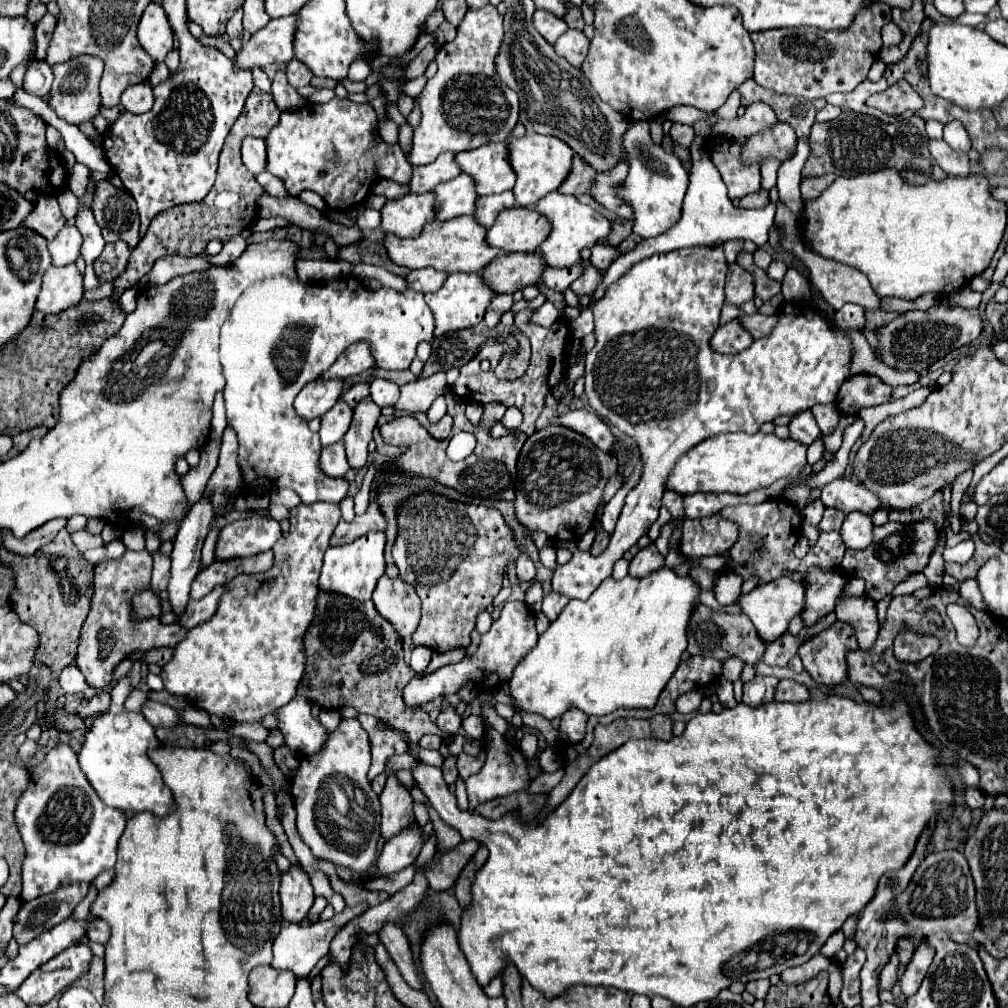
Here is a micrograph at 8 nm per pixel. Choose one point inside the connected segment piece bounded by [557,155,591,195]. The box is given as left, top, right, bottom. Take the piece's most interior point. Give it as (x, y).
(576, 183)

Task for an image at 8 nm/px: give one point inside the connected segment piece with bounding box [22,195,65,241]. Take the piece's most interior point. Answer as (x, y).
(46, 216)

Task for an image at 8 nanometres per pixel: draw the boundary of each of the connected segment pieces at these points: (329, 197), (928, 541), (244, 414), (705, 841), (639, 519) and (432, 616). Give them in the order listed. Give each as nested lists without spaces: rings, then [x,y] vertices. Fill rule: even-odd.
[[[331,99],[329,103],[307,103],[305,107],[283,111],[279,123],[265,137],[267,143],[267,171],[279,177],[291,197],[299,197],[301,191],[309,189],[323,197],[329,209],[351,211],[363,205],[371,191],[373,181],[391,179],[397,183],[407,183],[411,177],[411,165],[407,165],[405,153],[399,145],[387,145],[377,135],[377,115],[369,103],[353,103],[349,99]]]
[[[921,521],[921,523],[885,523],[881,527],[873,529],[873,541],[863,551],[845,551],[841,567],[849,571],[851,577],[863,577],[865,579],[865,593],[871,595],[873,601],[879,601],[879,621],[883,621],[887,605],[891,601],[891,591],[897,583],[907,579],[911,573],[919,573],[927,567],[929,555],[937,543],[937,529],[933,521]]]
[[[273,277],[251,285],[237,299],[235,307],[221,327],[221,365],[227,379],[227,385],[223,389],[227,421],[237,433],[239,467],[243,469],[247,487],[257,487],[271,479],[277,481],[277,487],[287,485],[297,491],[303,503],[341,503],[341,499],[347,497],[349,485],[345,479],[323,477],[323,473],[319,473],[319,435],[307,427],[307,421],[299,421],[299,417],[295,417],[293,399],[309,381],[319,379],[323,371],[327,371],[349,345],[359,341],[365,341],[369,345],[375,367],[393,371],[409,369],[411,361],[415,359],[417,343],[431,343],[433,329],[435,321],[427,309],[427,303],[423,301],[423,293],[413,289],[397,291],[381,287],[379,291],[369,291],[359,285],[355,277],[337,277],[317,287],[301,281],[291,281],[287,277]]]
[[[830,694],[825,701],[815,701],[815,699],[809,699],[809,701],[801,701],[801,703],[777,703],[777,701],[771,701],[771,703],[763,703],[759,707],[749,707],[745,703],[739,703],[737,707],[733,709],[723,709],[721,713],[699,713],[695,715],[683,735],[679,737],[673,737],[671,741],[655,741],[655,739],[647,739],[647,741],[627,741],[627,745],[621,745],[615,753],[609,753],[607,757],[603,757],[603,761],[597,761],[589,773],[577,783],[577,787],[571,791],[571,795],[553,811],[547,815],[547,819],[541,823],[541,825],[525,825],[519,821],[519,817],[501,817],[499,821],[489,821],[485,817],[479,817],[475,815],[473,811],[461,811],[457,807],[457,801],[455,801],[455,795],[449,793],[449,787],[445,785],[443,781],[443,775],[441,775],[441,767],[433,767],[433,765],[427,765],[423,761],[417,761],[417,765],[413,767],[413,777],[415,777],[415,783],[419,785],[419,789],[423,791],[423,795],[431,801],[433,809],[439,813],[439,817],[455,827],[465,839],[477,839],[479,843],[483,843],[487,849],[489,849],[489,859],[485,861],[485,865],[477,871],[475,875],[475,881],[473,881],[473,907],[469,907],[467,911],[463,911],[461,915],[461,929],[457,933],[457,939],[459,939],[459,945],[463,945],[463,951],[465,951],[465,957],[469,961],[469,967],[471,967],[471,973],[475,977],[475,981],[483,987],[487,985],[493,977],[497,977],[505,965],[513,963],[519,973],[539,991],[543,991],[549,999],[555,997],[555,995],[561,995],[567,987],[571,985],[605,985],[605,987],[615,987],[615,989],[621,989],[621,991],[627,991],[627,993],[641,993],[641,995],[647,995],[647,997],[655,997],[655,995],[661,995],[669,1001],[673,1001],[675,1005],[681,1005],[681,1007],[691,1007],[699,1001],[709,1001],[713,997],[719,995],[721,989],[727,989],[733,981],[741,981],[741,983],[747,983],[747,981],[755,981],[755,979],[769,979],[771,975],[779,975],[781,971],[789,969],[789,967],[797,967],[797,965],[803,965],[807,963],[815,953],[819,953],[819,949],[825,945],[827,937],[833,935],[835,931],[841,929],[841,925],[845,923],[847,917],[851,915],[857,915],[875,895],[877,891],[877,883],[881,879],[883,873],[887,871],[893,871],[893,869],[901,869],[907,859],[911,857],[915,845],[917,845],[917,839],[921,837],[921,833],[933,823],[937,821],[939,817],[943,821],[949,821],[951,815],[953,815],[953,783],[949,779],[949,775],[943,771],[943,769],[937,769],[939,765],[939,751],[927,743],[915,723],[913,723],[913,715],[909,711],[909,703],[903,695],[895,695],[893,697],[893,703],[891,707],[887,707],[885,703],[881,705],[875,705],[875,703],[856,703],[854,700],[847,698],[843,695]]]
[[[721,245],[675,249],[635,263],[605,291],[601,301],[591,305],[597,343],[585,355],[585,395],[601,419],[609,421],[637,443],[645,471],[639,485],[627,495],[609,547],[601,555],[593,557],[591,553],[583,553],[574,547],[575,541],[566,541],[566,544],[572,544],[568,546],[573,546],[571,561],[555,567],[553,591],[567,595],[569,599],[585,601],[605,579],[611,577],[615,561],[621,559],[659,517],[661,497],[665,491],[663,477],[667,477],[667,469],[671,469],[671,465],[687,453],[687,449],[719,433],[743,431],[753,435],[763,423],[773,421],[779,415],[807,411],[817,403],[833,403],[839,387],[851,377],[849,365],[853,359],[853,345],[843,331],[831,327],[821,317],[821,311],[813,301],[787,301],[779,313],[775,329],[769,335],[755,339],[749,349],[731,357],[711,353],[709,339],[719,327],[725,301],[725,273],[727,261]]]
[[[421,491],[397,507],[397,539],[391,555],[399,567],[399,577],[409,583],[421,599],[421,621],[413,633],[413,643],[433,651],[451,651],[469,645],[477,613],[485,611],[499,593],[503,571],[509,561],[519,557],[519,547],[515,545],[513,531],[497,509],[467,505],[431,491]]]

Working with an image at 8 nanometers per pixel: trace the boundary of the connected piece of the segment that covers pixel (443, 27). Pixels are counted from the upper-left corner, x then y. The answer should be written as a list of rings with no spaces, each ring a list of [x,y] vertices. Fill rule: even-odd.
[[[444,21],[436,31],[437,41],[439,45],[443,45],[449,41],[452,41],[456,36],[456,28],[451,25],[448,21]]]

